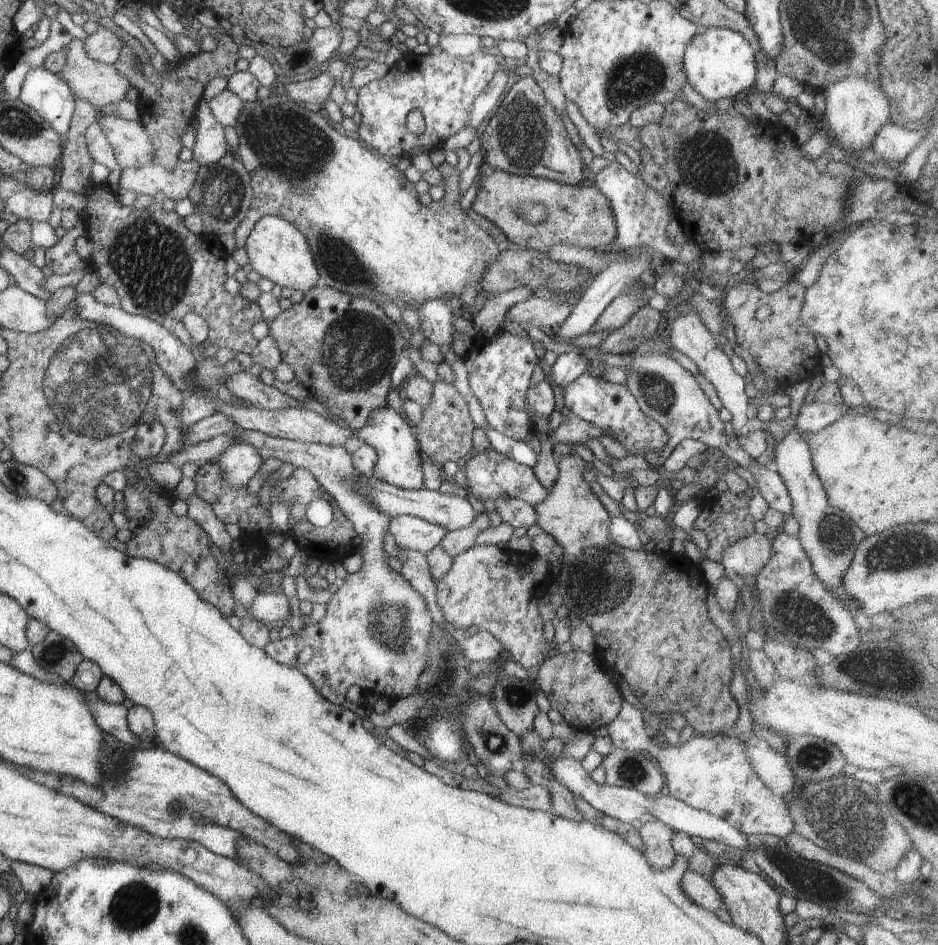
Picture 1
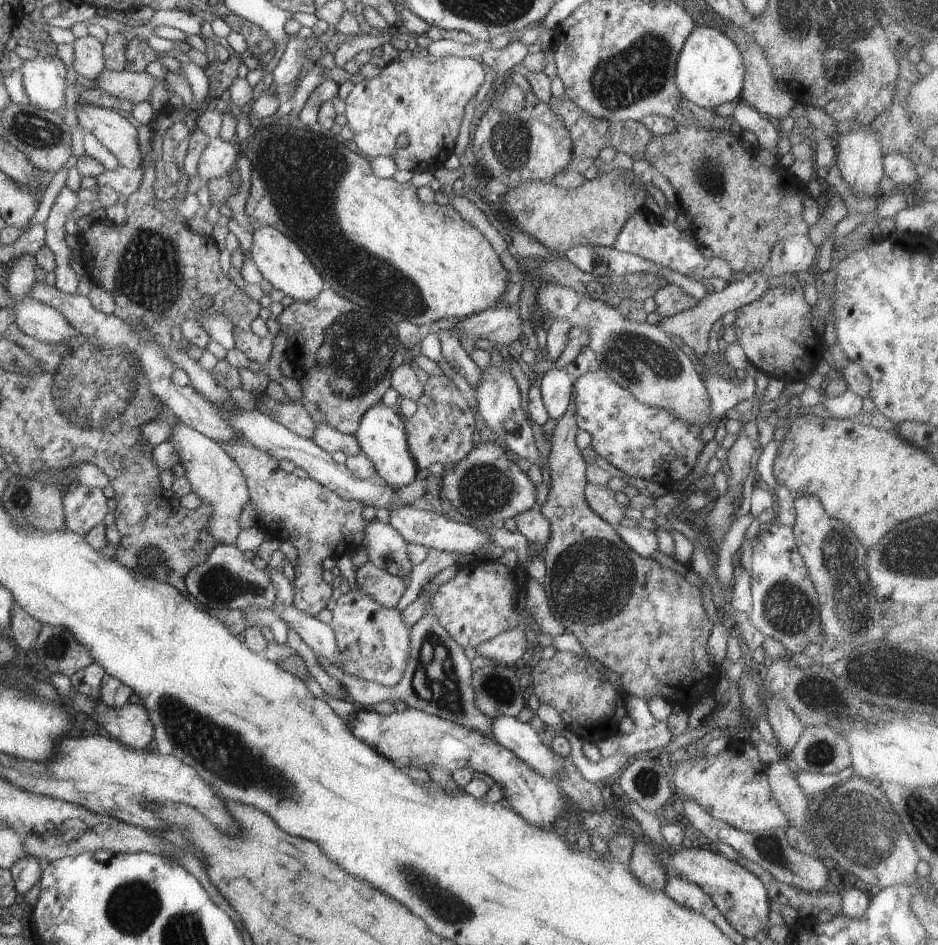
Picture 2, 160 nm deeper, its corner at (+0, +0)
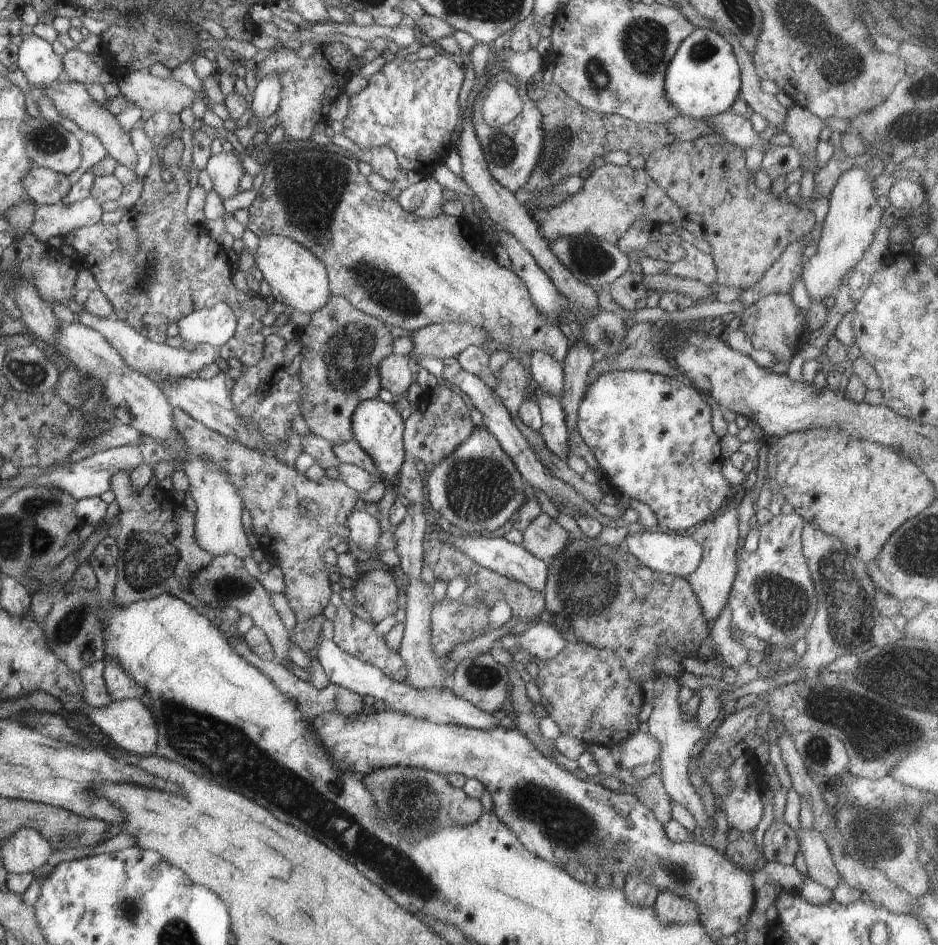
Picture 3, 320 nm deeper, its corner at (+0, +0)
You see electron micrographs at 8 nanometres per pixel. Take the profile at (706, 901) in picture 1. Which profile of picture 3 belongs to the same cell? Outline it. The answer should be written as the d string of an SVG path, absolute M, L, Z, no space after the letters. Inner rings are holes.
M664 891L656 897L653 909L666 925L670 923L686 925L696 923L699 920L697 906L693 902L668 891Z

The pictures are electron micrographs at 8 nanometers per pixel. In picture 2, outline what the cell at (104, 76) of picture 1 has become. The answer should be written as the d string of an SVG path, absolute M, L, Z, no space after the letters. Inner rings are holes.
M104 69L97 78L98 86L110 96L120 100L133 102L148 102L154 85L163 85L160 81L150 76L145 70L142 72L109 71Z

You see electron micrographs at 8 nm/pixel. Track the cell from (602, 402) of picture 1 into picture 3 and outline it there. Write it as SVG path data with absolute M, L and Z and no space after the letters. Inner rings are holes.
M622 369L601 374L593 380L582 397L578 407L577 432L588 445L595 459L598 461L602 477L607 480L614 494L622 494L632 501L640 501L648 505L656 515L657 529L677 534L689 533L698 523L705 523L718 515L723 508L730 503L737 494L741 495L741 487L728 482L721 473L723 457L720 455L720 438L716 436L712 424L713 408L694 386L681 380L664 376L650 371Z

